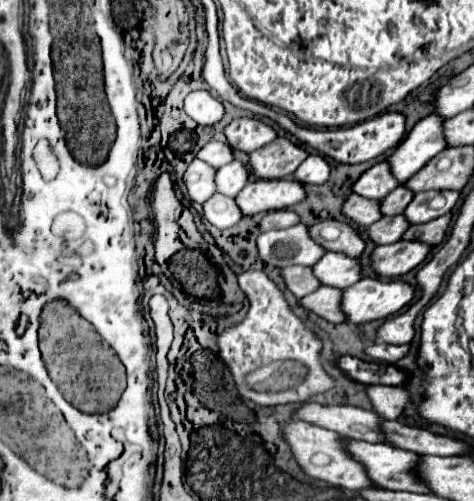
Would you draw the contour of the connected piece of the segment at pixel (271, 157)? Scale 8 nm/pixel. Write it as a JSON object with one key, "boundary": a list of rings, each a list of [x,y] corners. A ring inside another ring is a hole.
{"boundary":[[[276,138],[250,154],[250,170],[262,180],[278,180],[292,176],[306,158],[308,152],[298,142],[290,138]]]}

